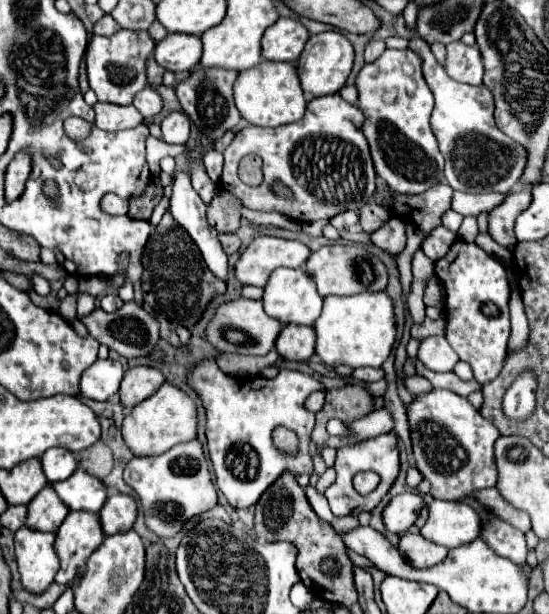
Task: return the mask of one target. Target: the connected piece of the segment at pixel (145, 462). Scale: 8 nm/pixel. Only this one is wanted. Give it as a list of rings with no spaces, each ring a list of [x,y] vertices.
[[[198,440],[178,444],[160,456],[132,458],[124,470],[124,482],[136,490],[146,524],[158,536],[174,536],[188,518],[216,506],[212,474],[208,470],[204,448]]]

